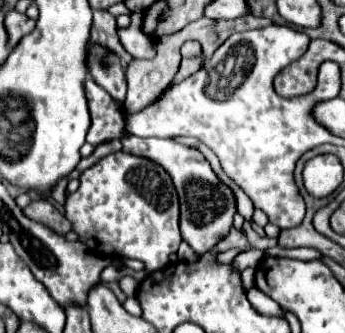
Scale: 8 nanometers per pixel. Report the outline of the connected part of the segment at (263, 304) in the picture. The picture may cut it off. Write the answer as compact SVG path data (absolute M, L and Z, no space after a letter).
M255 287L247 291L247 299L249 303L253 305L253 309L261 315L269 315L269 317L285 317L285 311L271 299L271 297L265 297L263 293L259 293Z

